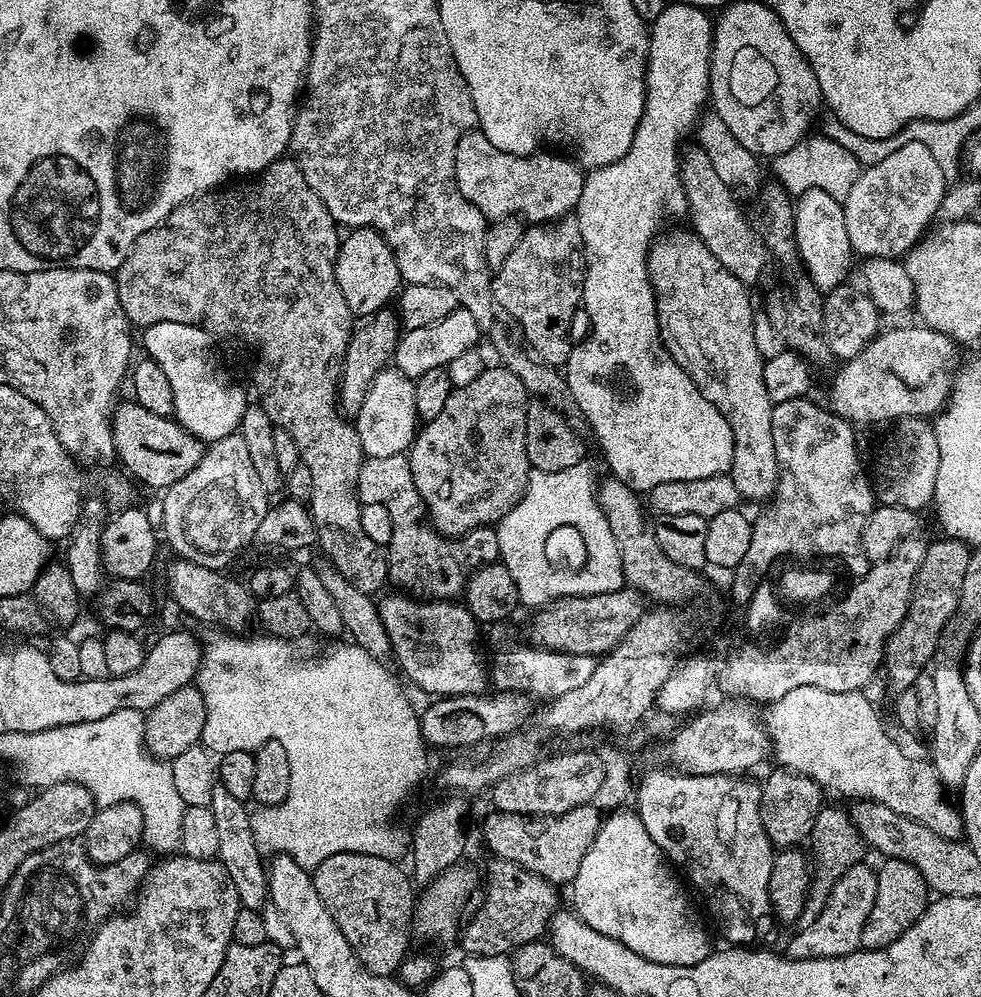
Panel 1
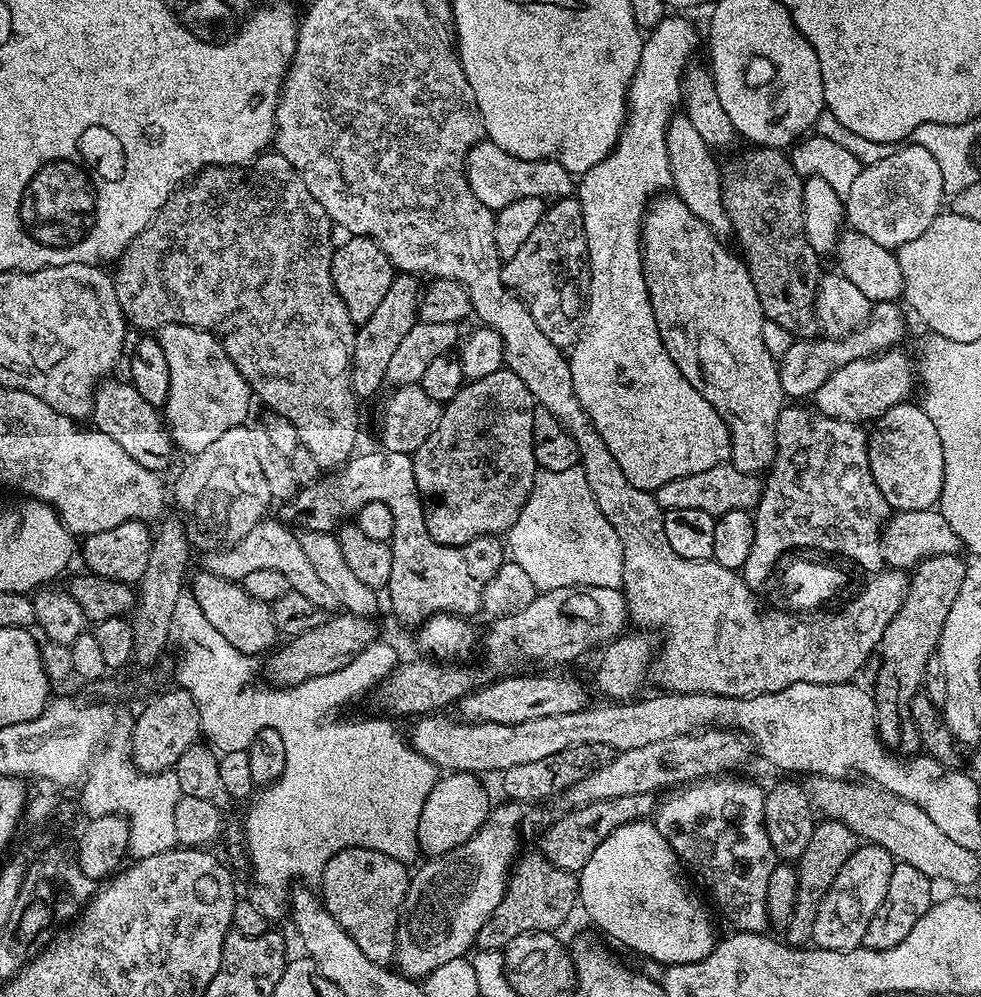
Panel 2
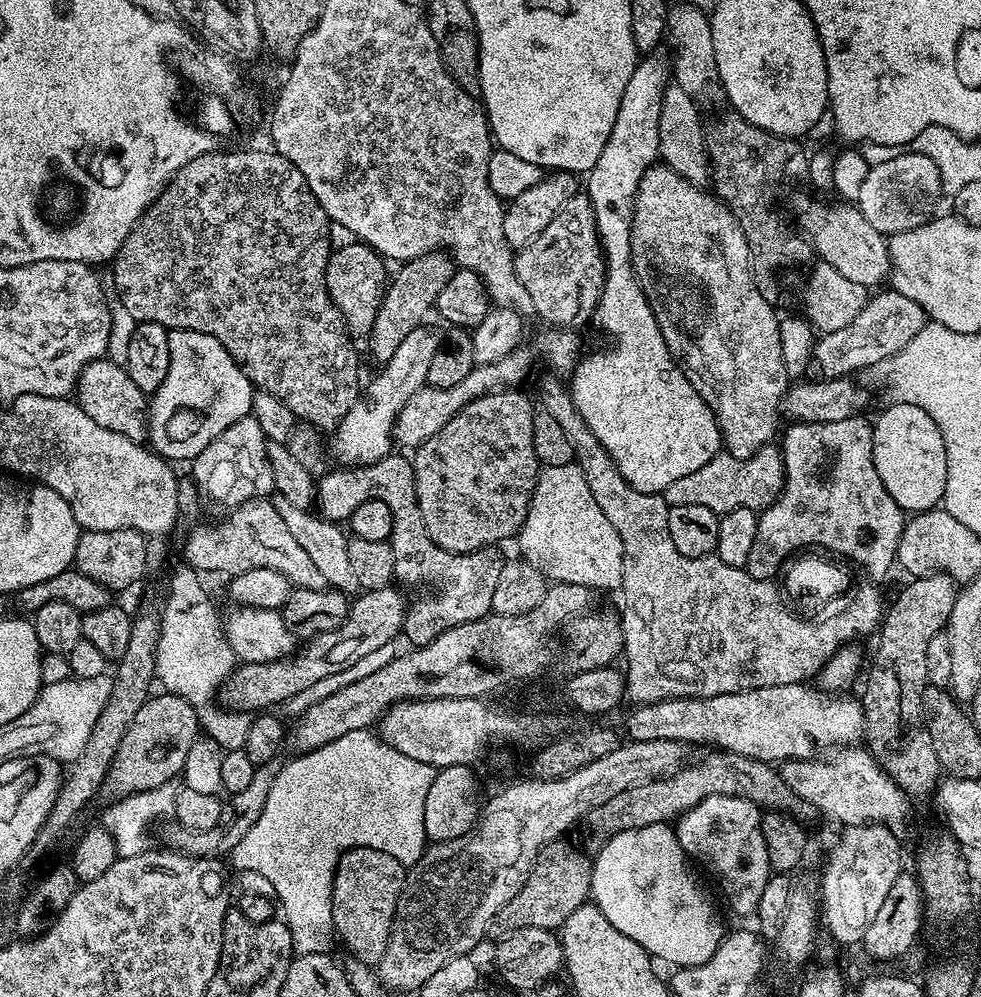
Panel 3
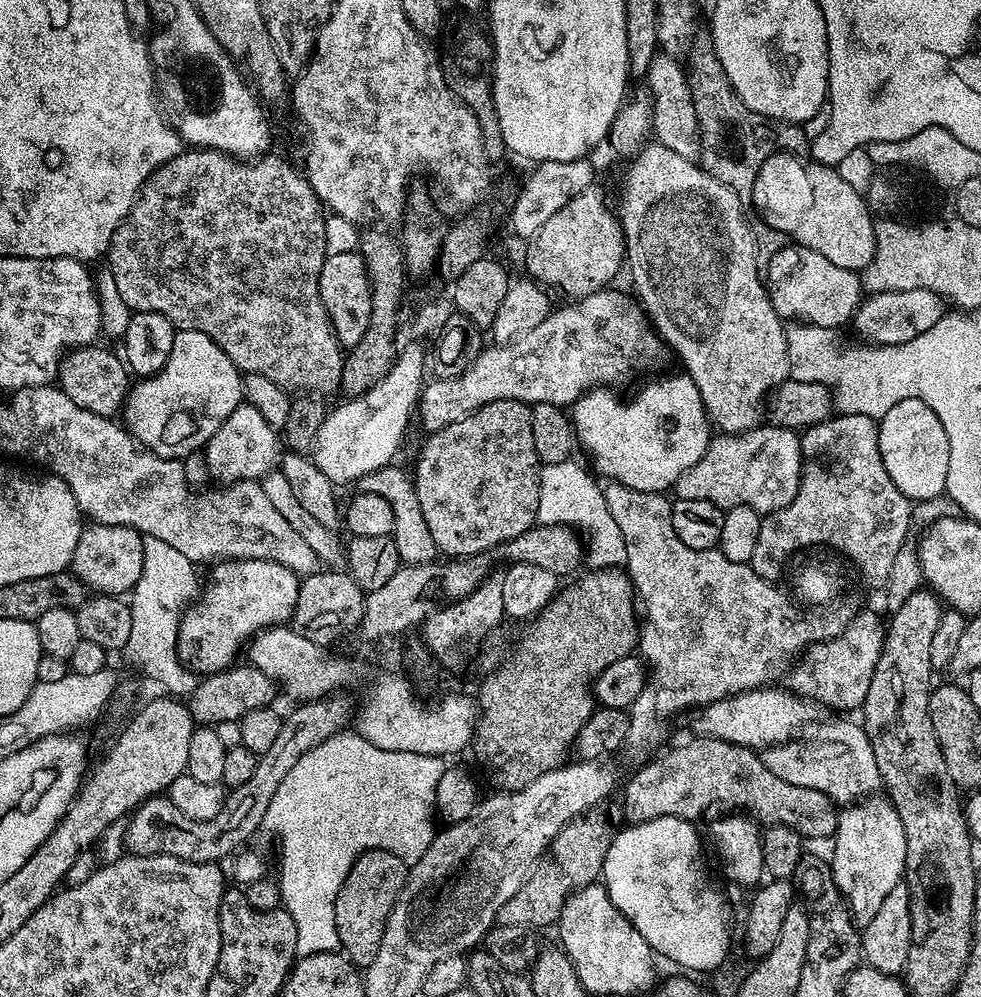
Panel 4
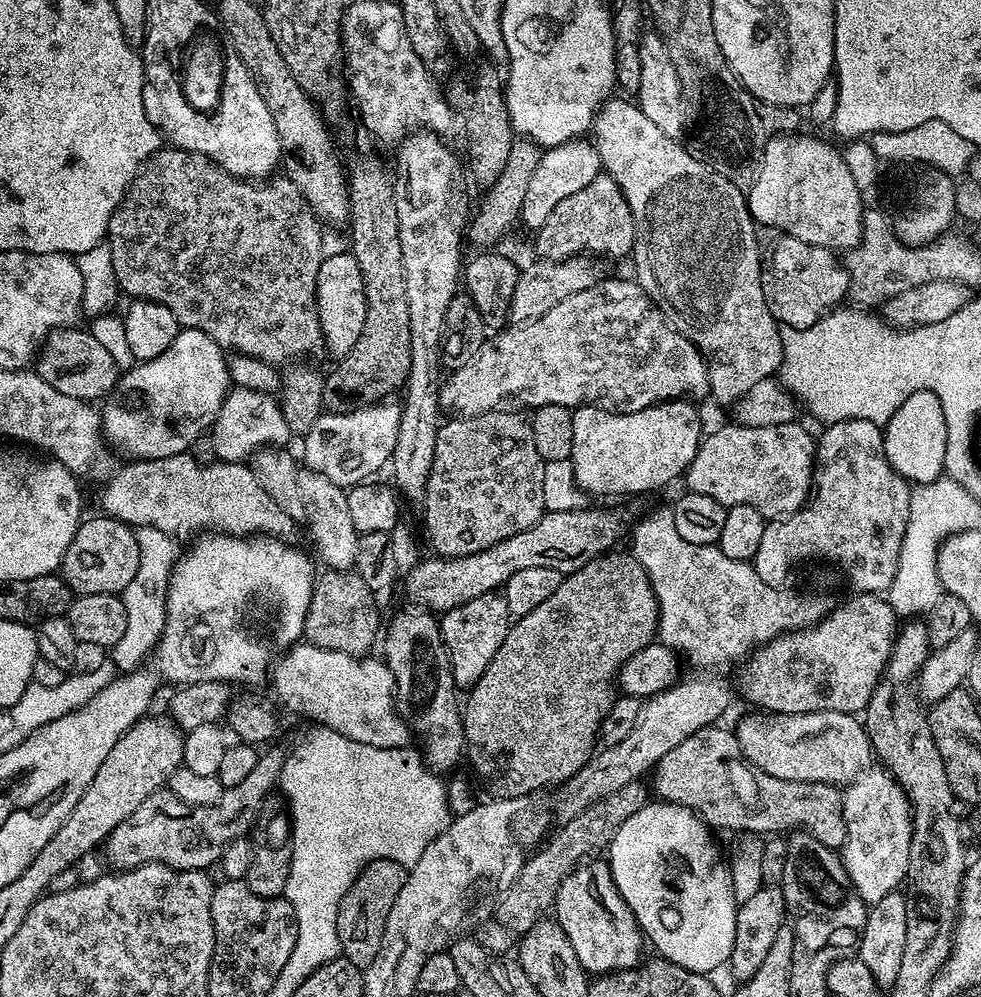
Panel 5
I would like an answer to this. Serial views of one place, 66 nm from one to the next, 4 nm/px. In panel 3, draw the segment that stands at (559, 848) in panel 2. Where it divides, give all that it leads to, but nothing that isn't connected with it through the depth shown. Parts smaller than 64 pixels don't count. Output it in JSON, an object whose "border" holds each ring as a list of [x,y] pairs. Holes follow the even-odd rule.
{"border":[[[723,750],[709,752],[712,752],[709,756],[693,764],[692,761],[685,763],[671,776],[660,776],[645,784],[635,784],[630,786],[630,790],[622,790],[622,794],[614,794],[614,798],[602,802],[602,806],[594,806],[594,810],[590,810],[586,817],[589,834],[596,842],[603,842],[626,830],[668,824],[675,821],[679,813],[690,810],[708,796],[737,796],[754,802],[762,810],[787,812],[797,818],[809,815],[808,803],[798,798],[794,790],[786,786],[786,782],[782,782],[779,771],[771,763]]]}

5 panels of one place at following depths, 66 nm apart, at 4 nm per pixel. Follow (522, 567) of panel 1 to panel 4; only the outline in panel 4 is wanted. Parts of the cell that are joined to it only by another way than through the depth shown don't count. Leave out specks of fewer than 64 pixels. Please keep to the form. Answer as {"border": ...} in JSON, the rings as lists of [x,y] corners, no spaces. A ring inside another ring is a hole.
{"border":[[[570,459],[541,467],[536,519],[540,524],[566,524],[583,533],[586,537],[586,560],[592,563],[589,565],[593,569],[620,568],[626,558],[622,530],[618,530],[618,522],[614,522],[614,518],[610,518],[610,510],[606,510],[606,498],[601,485],[596,485],[597,477],[576,463],[575,459]]]}

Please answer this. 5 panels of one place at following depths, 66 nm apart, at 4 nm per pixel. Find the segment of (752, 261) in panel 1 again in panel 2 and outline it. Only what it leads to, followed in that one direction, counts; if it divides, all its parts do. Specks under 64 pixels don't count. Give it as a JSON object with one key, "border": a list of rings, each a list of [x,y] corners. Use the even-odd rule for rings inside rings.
{"border":[[[678,112],[672,116],[666,127],[666,152],[670,158],[670,174],[672,175],[672,188],[675,195],[679,196],[706,226],[710,226],[717,234],[732,232],[732,223],[726,214],[726,206],[722,206],[722,175],[721,165],[716,165],[712,150],[706,146],[706,142],[699,137],[698,130],[691,125],[687,115]]]}

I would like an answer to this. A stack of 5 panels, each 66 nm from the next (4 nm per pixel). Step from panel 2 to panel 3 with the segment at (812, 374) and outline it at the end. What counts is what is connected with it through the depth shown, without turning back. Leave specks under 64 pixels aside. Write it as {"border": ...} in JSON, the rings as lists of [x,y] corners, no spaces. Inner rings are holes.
{"border":[[[891,290],[877,291],[869,295],[868,301],[858,310],[854,322],[850,326],[842,326],[842,330],[825,332],[812,345],[811,363],[816,364],[815,375],[825,380],[838,380],[851,377],[852,372],[859,368],[871,369],[872,365],[889,360],[898,355],[902,346],[910,343],[910,338],[923,330],[929,323],[929,318],[918,306],[918,302],[912,302],[906,298],[906,294],[898,294]]]}

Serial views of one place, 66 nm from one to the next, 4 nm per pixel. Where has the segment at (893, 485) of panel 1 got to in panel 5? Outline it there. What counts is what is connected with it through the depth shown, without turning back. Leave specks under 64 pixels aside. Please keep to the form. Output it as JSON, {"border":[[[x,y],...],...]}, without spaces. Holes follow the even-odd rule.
{"border":[[[915,392],[894,410],[882,428],[884,449],[890,466],[902,479],[913,485],[929,484],[941,479],[945,471],[947,428],[942,402],[932,392]]]}

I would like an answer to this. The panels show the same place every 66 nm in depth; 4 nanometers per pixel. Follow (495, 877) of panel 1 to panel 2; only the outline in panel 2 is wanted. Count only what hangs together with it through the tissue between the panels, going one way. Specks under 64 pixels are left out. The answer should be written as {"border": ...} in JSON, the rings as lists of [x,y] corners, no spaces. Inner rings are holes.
{"border":[[[521,859],[508,878],[508,889],[494,914],[478,930],[475,947],[480,950],[502,950],[514,938],[527,932],[555,933],[568,920],[568,915],[578,908],[580,882],[575,872],[556,868],[543,859]]]}

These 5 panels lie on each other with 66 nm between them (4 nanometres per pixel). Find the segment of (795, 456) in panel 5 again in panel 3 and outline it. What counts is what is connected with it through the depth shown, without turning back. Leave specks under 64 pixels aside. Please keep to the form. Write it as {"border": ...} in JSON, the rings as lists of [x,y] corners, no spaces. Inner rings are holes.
{"border":[[[775,443],[764,445],[750,458],[739,460],[721,451],[719,456],[710,458],[706,466],[694,470],[694,474],[686,474],[662,493],[669,508],[674,506],[707,506],[717,514],[723,514],[739,508],[755,508],[763,510],[775,502],[784,488],[784,457]]]}

